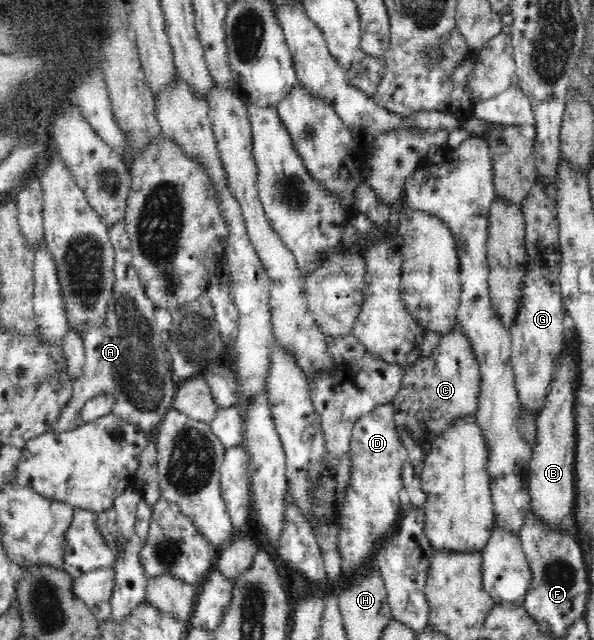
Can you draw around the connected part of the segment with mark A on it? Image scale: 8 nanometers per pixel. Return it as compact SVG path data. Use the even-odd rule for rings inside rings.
M117 222L108 230L114 250L116 278L112 299L108 302L108 313L102 325L90 328L82 338L85 357L83 370L72 382L70 401L61 410L59 422L53 424L53 432L76 430L82 426L84 423L79 420L79 414L84 404L90 398L109 393L113 395L112 413L118 418L129 420L149 434L150 442L157 444L159 426L176 397L175 380L165 362L167 349L157 348L153 344L153 336L157 336L160 329L153 315L156 308L145 294L144 286L132 265L132 250L126 223Z

